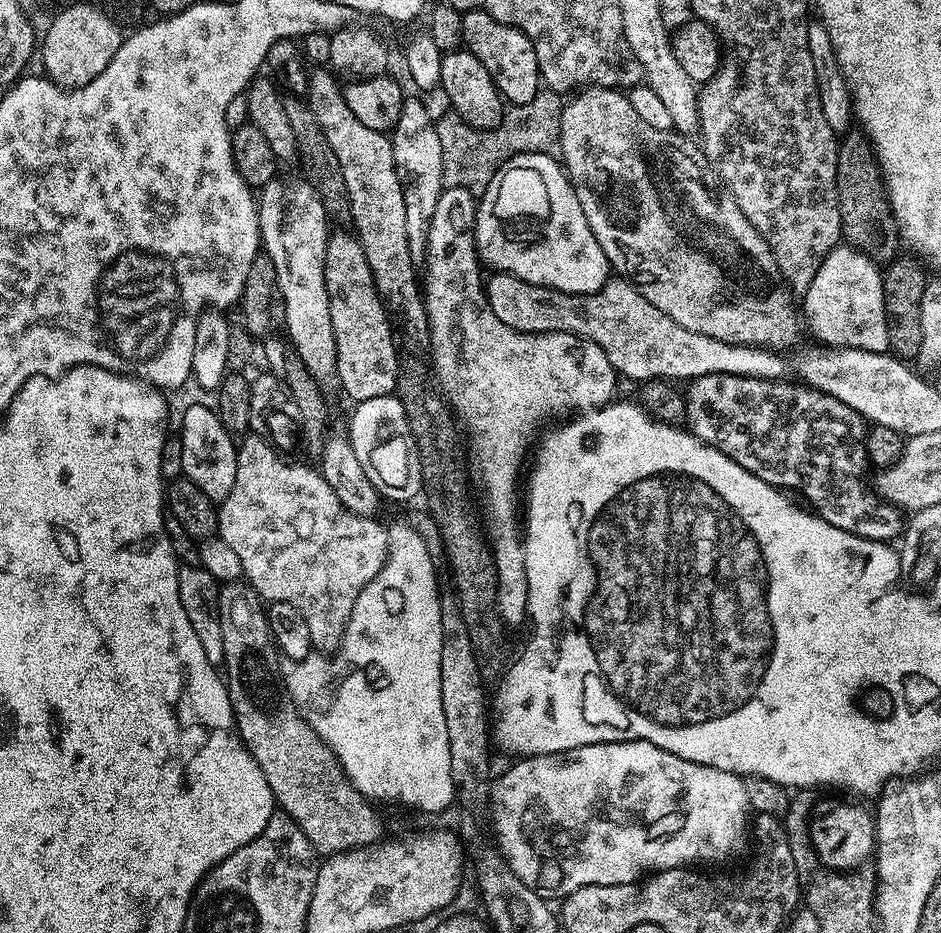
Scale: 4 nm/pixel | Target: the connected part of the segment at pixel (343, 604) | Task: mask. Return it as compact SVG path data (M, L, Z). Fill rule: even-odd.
M255 434L245 435L239 441L234 486L230 486L230 494L219 501L216 514L218 535L234 550L241 563L243 579L252 585L261 601L289 604L298 610L298 614L306 618L313 649L327 654L339 648L354 602L358 602L362 590L388 560L388 528L378 521L346 510L346 506L338 502L338 494L330 490L315 467L291 464L267 440Z

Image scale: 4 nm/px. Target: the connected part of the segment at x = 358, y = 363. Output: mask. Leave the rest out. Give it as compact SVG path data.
M329 231L324 277L326 298L330 302L330 326L336 343L335 379L340 379L352 402L393 395L402 375L400 360L396 357L398 340L390 312L375 288L370 263L354 231Z

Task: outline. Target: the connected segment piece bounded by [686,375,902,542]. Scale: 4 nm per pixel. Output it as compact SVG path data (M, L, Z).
M700 376L698 379L691 381L686 388L686 399L688 402L687 427L690 429L692 435L697 436L702 443L709 444L712 448L717 448L719 452L726 454L726 458L738 462L738 466L742 466L742 470L750 470L750 474L762 478L762 482L773 484L775 488L781 490L789 490L788 488L793 488L794 491L801 492L801 494L809 500L807 503L811 505L816 515L823 518L823 520L830 526L838 526L838 530L846 530L850 534L861 536L867 540L882 540L885 542L895 541L902 532L902 520L900 524L901 513L891 505L877 502L877 499L870 492L868 494L864 490L864 484L860 481L860 464L856 459L861 459L862 445L865 441L866 421L864 417L859 416L857 412L850 410L850 406L838 402L835 398L828 396L825 392L817 392L809 386L791 388L790 385L784 383L785 382L758 380L753 376Z

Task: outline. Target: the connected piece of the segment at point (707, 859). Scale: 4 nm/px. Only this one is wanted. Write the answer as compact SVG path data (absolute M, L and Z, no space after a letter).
M624 740L621 744L587 744L581 748L575 748L569 752L548 752L544 756L526 756L515 761L505 770L501 776L495 777L492 784L492 819L494 821L494 835L500 851L504 853L504 857L508 859L508 865L514 870L514 874L518 874L518 878L522 878L522 882L526 882L526 886L535 888L537 892L545 897L563 898L568 896L574 890L578 890L582 886L614 886L615 884L635 884L641 878L647 877L649 874L657 872L665 872L671 868L686 868L689 866L704 866L700 864L716 864L719 860L724 860L736 847L740 844L740 839L744 836L744 827L750 824L750 805L748 803L748 795L746 794L746 786L744 780L737 776L734 772L726 770L718 770L710 766L702 766L698 762L690 762L686 758L678 758L678 754L670 754L666 750L662 750L658 746L654 746L645 740Z

